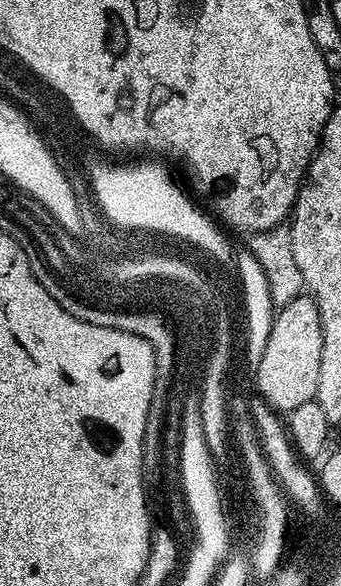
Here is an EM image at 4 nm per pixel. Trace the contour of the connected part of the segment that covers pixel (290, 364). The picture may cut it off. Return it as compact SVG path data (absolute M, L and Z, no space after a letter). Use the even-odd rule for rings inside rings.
M313 297L292 300L273 315L263 356L256 367L257 393L278 412L288 412L308 404L318 397L320 384L320 356L324 352L324 336L318 304Z

